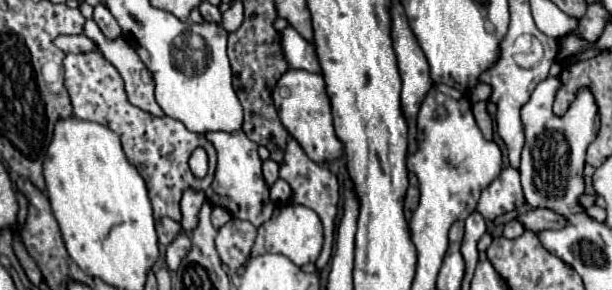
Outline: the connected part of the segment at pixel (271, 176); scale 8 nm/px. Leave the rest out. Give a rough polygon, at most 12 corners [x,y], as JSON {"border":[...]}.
{"border":[[266,160],[262,170],[268,186],[278,180],[278,164]]}

